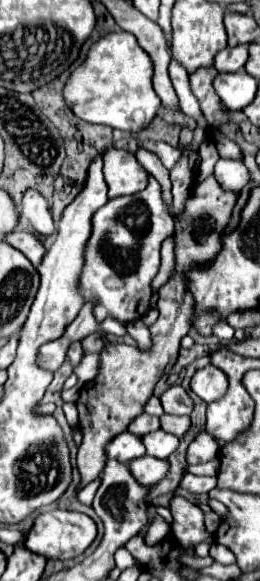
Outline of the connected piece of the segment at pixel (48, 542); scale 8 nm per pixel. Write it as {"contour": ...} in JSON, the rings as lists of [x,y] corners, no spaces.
{"contour":[[[64,512],[62,514],[38,514],[32,528],[26,536],[26,548],[34,554],[44,556],[46,560],[72,560],[80,556],[96,538],[96,524],[90,516],[80,512]]]}

